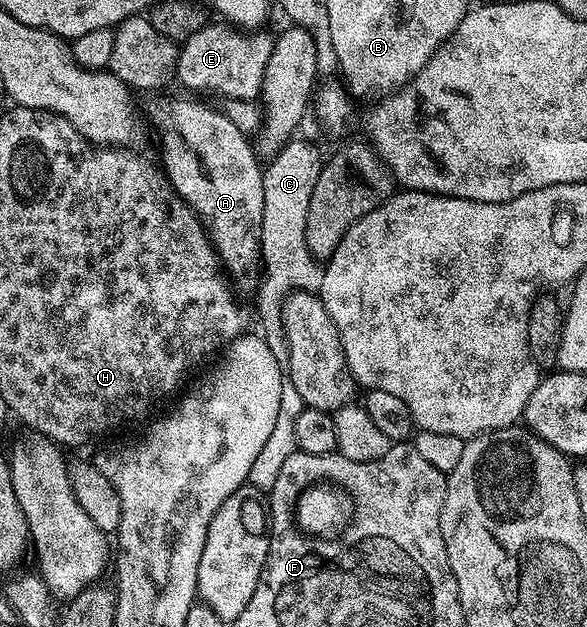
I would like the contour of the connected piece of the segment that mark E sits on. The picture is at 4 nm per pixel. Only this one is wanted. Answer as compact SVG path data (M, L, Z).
M205 24L200 28L200 32L196 32L196 36L181 43L177 81L182 81L190 90L215 94L216 97L226 98L225 100L230 102L257 99L262 93L262 77L268 64L268 53L254 54L254 42L250 36L243 36L225 25L222 26Z

